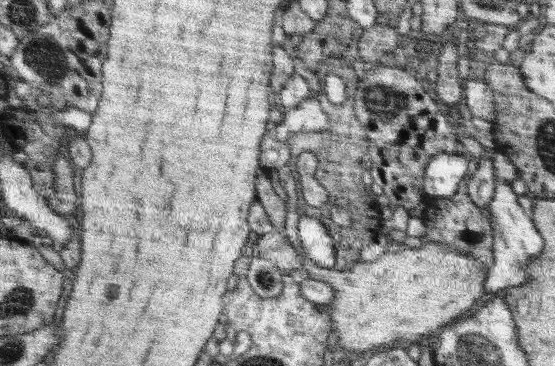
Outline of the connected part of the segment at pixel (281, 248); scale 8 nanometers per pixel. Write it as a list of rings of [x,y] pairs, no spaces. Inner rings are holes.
[[[281,232],[260,235],[250,255],[243,256],[242,259],[239,259],[239,264],[235,264],[235,270],[243,270],[243,276],[245,276],[251,259],[257,255],[271,261],[285,275],[289,275],[292,270],[297,270],[302,265],[302,259]]]

